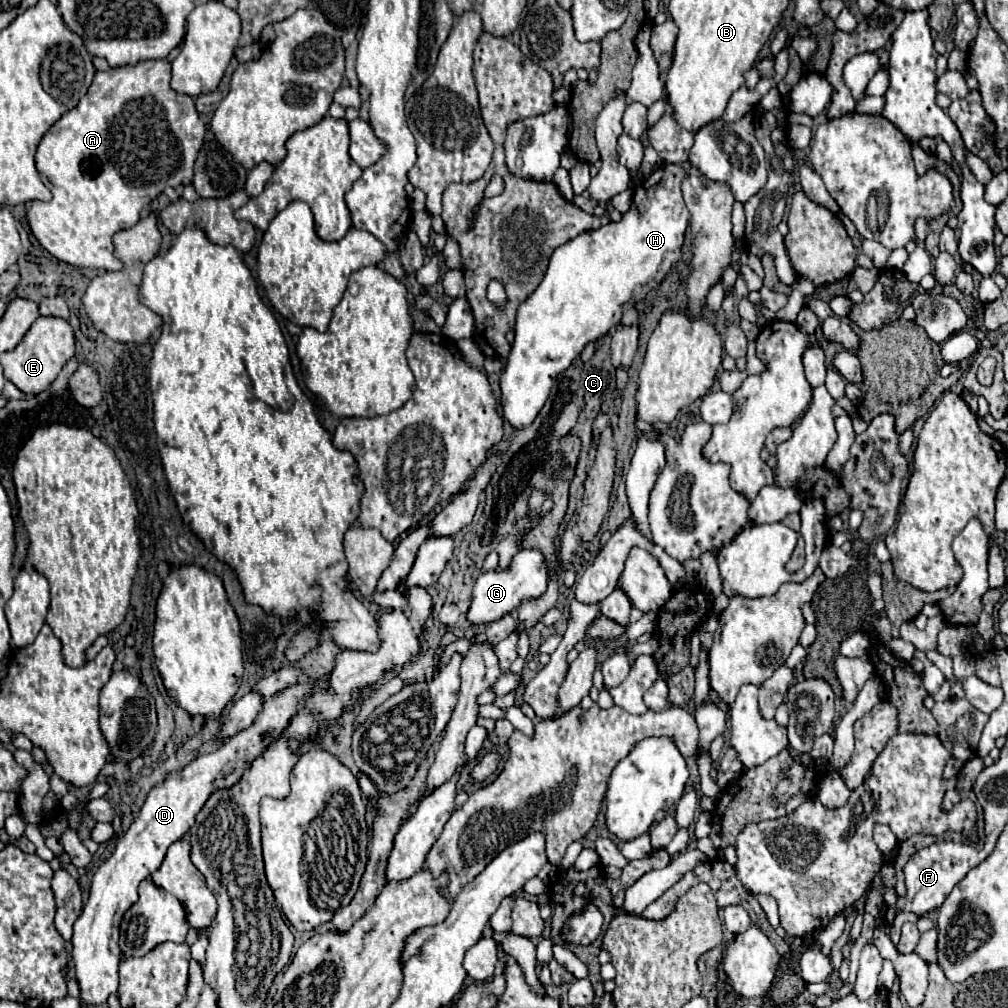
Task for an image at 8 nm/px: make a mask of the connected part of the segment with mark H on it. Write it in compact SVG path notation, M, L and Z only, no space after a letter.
M661 164L635 190L633 204L621 222L579 234L553 252L541 284L517 308L515 342L499 380L503 418L515 430L533 424L555 378L571 366L585 344L621 324L623 308L635 290L648 282L655 288L680 259L689 222L679 188L683 176L683 166Z

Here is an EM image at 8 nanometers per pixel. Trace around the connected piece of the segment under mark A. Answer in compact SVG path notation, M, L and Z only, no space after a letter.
M145 60L135 66L97 72L77 108L63 114L41 138L35 164L41 182L51 190L53 198L51 202L31 202L27 220L33 236L57 260L77 268L121 270L123 264L115 256L113 234L135 226L141 210L165 186L181 186L193 180L193 164L203 144L205 124L195 110L193 98L171 90L169 80L171 64L167 60Z

